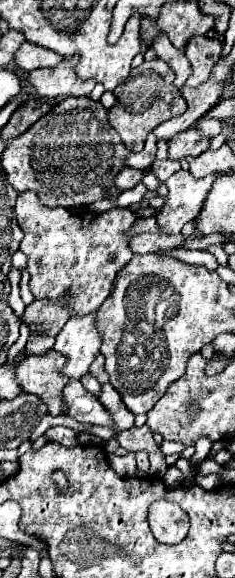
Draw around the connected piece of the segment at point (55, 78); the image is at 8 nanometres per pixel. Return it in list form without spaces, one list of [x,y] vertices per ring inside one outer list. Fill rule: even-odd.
[[[62,59],[52,69],[34,69],[28,79],[42,97],[88,97],[94,89],[94,81],[82,81],[72,69],[70,59]]]

